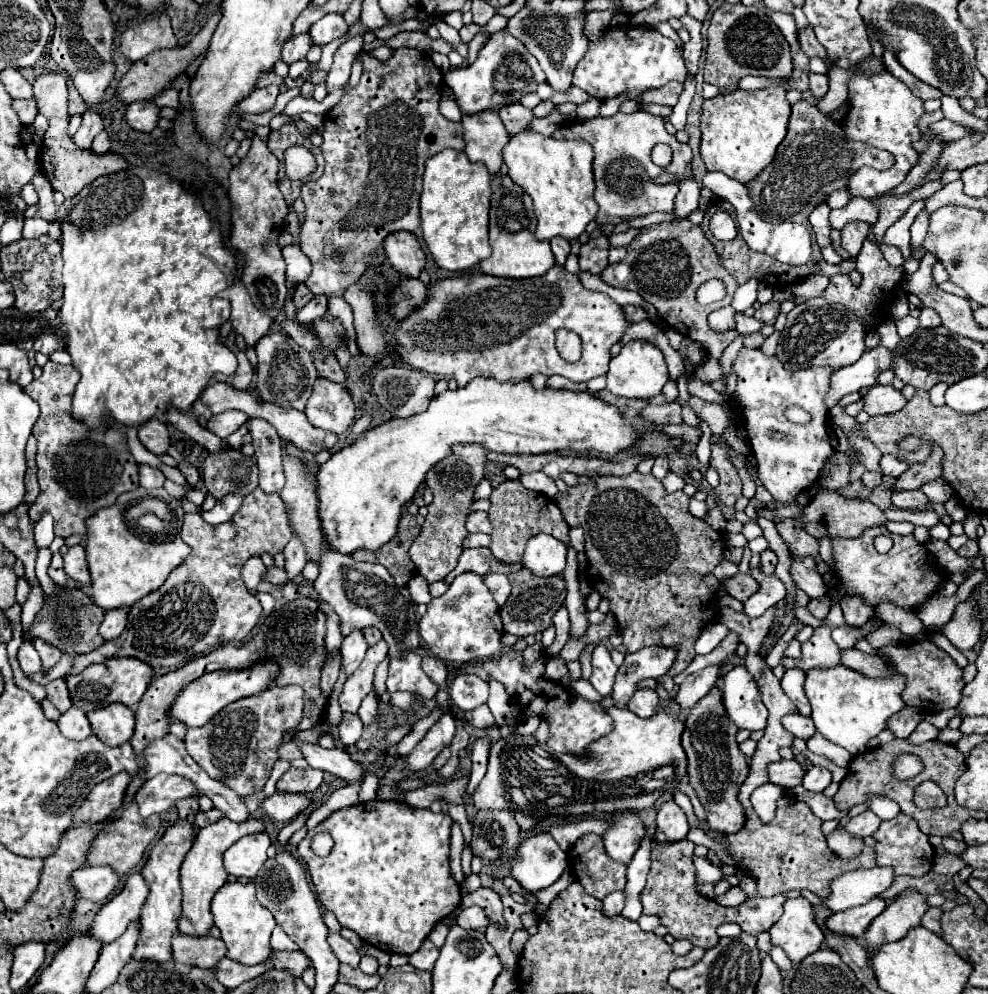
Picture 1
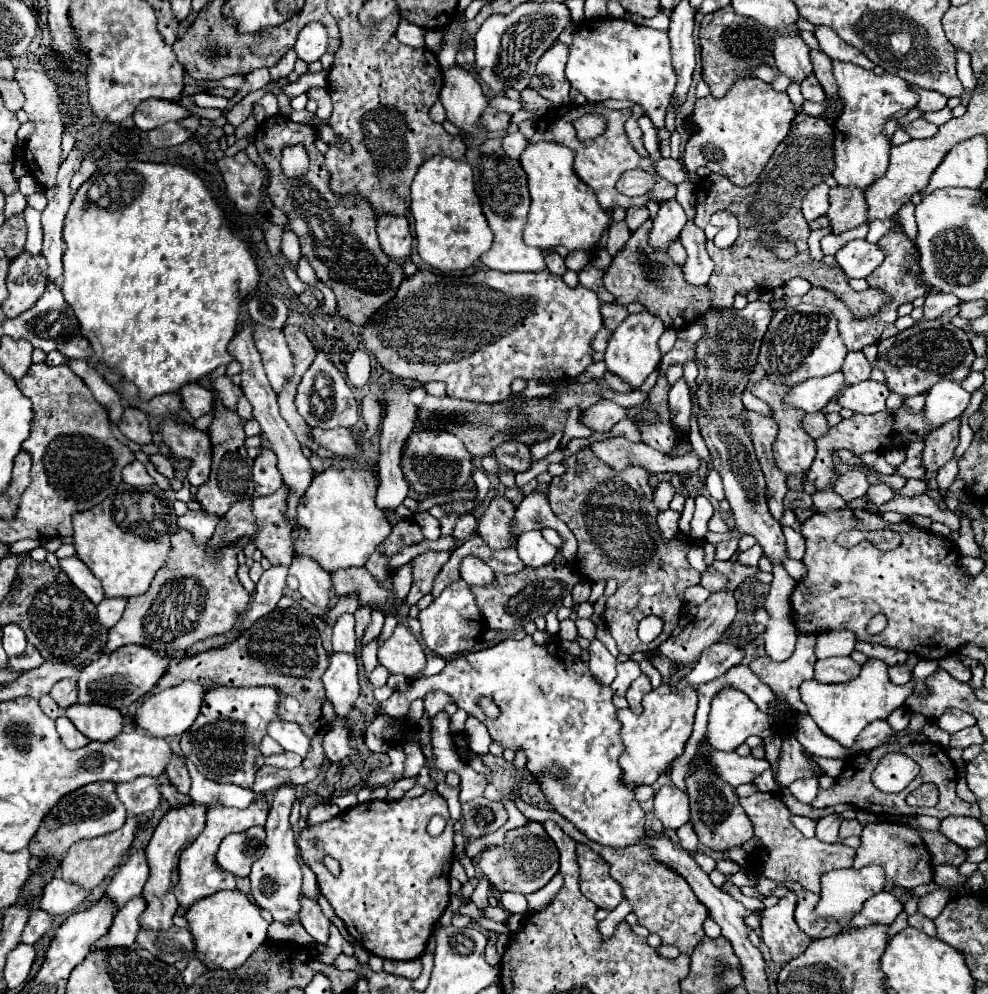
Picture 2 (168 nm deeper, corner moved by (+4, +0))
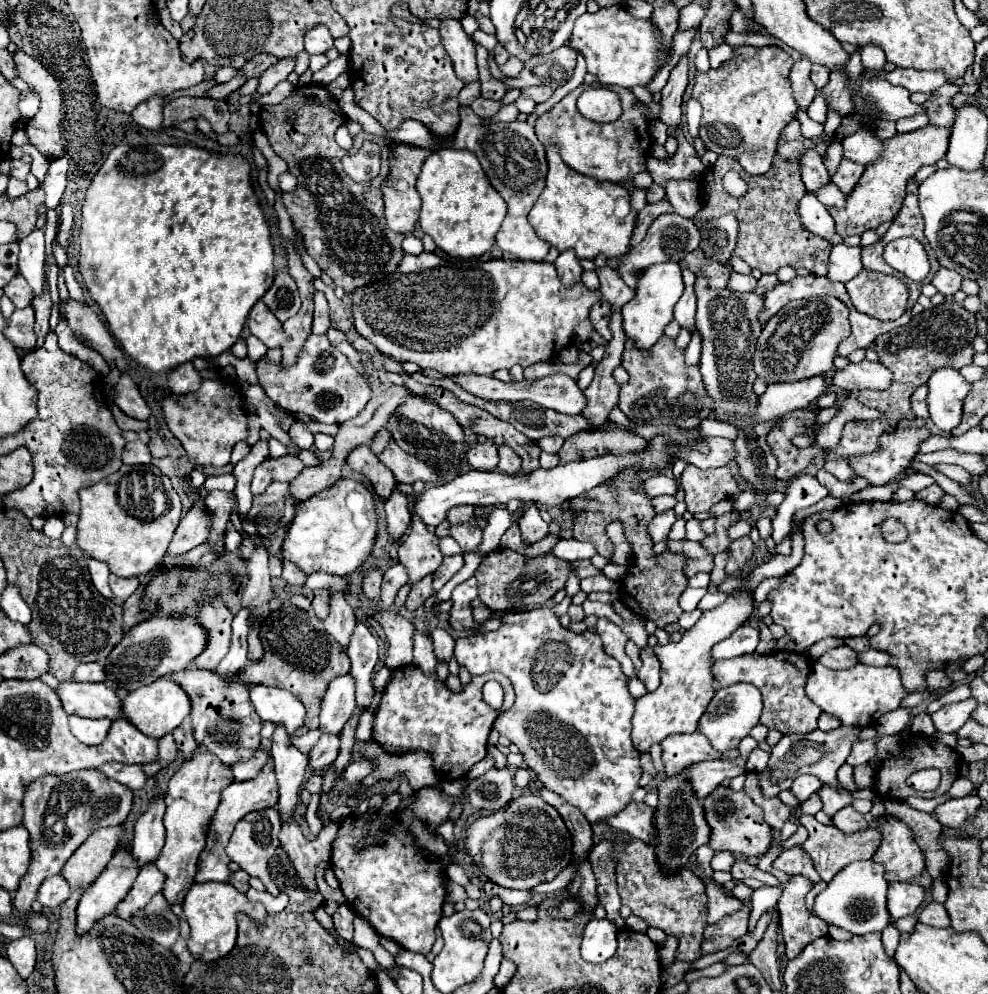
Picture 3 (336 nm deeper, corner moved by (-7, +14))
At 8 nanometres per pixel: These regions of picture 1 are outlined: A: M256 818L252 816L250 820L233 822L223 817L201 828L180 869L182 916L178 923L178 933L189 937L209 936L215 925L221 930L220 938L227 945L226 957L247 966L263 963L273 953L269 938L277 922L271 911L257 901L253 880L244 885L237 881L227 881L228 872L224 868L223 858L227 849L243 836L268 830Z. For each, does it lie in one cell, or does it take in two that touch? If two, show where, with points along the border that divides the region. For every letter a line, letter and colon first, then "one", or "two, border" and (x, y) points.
A: two, border (227, 882), (212, 896), (209, 902), (214, 924)

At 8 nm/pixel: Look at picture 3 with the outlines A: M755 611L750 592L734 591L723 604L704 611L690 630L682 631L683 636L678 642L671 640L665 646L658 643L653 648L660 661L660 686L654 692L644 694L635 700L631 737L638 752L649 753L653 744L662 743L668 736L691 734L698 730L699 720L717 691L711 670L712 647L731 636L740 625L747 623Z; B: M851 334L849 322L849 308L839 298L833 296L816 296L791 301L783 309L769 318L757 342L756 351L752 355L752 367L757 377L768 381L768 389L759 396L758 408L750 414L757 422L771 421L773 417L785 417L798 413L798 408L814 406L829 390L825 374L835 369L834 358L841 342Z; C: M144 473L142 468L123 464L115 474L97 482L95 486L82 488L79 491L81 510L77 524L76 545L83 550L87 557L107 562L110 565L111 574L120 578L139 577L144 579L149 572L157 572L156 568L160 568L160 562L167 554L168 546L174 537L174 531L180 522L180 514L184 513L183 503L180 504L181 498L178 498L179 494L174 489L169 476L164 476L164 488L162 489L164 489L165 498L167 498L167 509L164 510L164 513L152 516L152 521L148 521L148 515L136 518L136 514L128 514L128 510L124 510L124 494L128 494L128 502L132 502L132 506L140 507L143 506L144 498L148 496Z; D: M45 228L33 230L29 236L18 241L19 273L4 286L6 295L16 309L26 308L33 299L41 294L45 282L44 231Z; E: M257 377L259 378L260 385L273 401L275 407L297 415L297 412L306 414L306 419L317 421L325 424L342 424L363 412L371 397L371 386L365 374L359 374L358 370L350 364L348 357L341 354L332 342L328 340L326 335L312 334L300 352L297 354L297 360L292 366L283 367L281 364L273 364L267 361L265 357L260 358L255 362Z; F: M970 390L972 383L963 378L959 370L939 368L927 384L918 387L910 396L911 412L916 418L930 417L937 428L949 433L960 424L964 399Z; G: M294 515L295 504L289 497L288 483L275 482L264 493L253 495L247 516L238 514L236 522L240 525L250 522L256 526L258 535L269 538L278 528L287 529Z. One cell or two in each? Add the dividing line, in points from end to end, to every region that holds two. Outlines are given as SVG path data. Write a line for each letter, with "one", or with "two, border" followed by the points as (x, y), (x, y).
A: one
B: two, border (824, 375), (816, 374), (802, 380), (778, 381), (768, 385)
C: one
D: two, border (18, 273), (23, 275), (34, 297)
E: one
F: two, border (927, 384), (926, 405), (929, 416)
G: one

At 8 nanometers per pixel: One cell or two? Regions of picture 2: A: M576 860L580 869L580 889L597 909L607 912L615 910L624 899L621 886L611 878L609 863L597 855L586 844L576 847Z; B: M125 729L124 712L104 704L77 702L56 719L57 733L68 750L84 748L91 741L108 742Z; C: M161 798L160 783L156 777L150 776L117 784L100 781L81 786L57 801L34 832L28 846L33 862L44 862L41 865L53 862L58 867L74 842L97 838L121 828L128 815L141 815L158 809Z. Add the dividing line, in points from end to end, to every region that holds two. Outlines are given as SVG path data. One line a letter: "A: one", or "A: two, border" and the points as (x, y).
A: one
B: two, border (63, 715), (79, 731), (92, 740)
C: two, border (115, 784), (114, 792), (128, 814)

